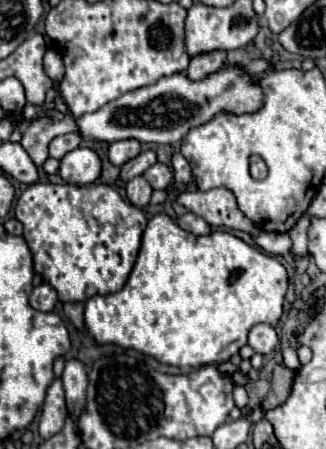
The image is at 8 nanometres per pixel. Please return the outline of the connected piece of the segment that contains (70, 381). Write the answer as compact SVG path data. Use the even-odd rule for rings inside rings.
M78 359L66 361L62 383L64 383L64 395L70 415L78 415L82 411L82 405L86 401L86 367Z

